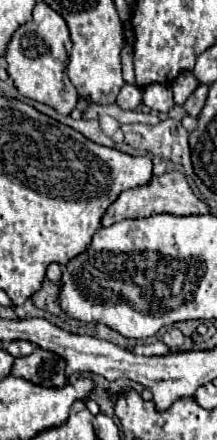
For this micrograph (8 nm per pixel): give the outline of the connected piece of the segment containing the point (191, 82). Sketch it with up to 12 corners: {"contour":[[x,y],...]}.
{"contour":[[191,72],[173,82],[175,102],[183,104],[199,86]]}

